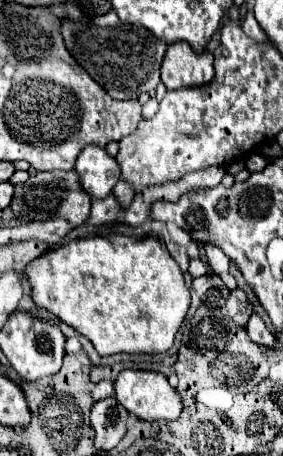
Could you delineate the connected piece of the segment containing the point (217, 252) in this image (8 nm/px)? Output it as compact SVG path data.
M207 242L205 244L205 256L207 256L207 262L215 274L229 272L229 258L225 256L225 252L219 246Z

